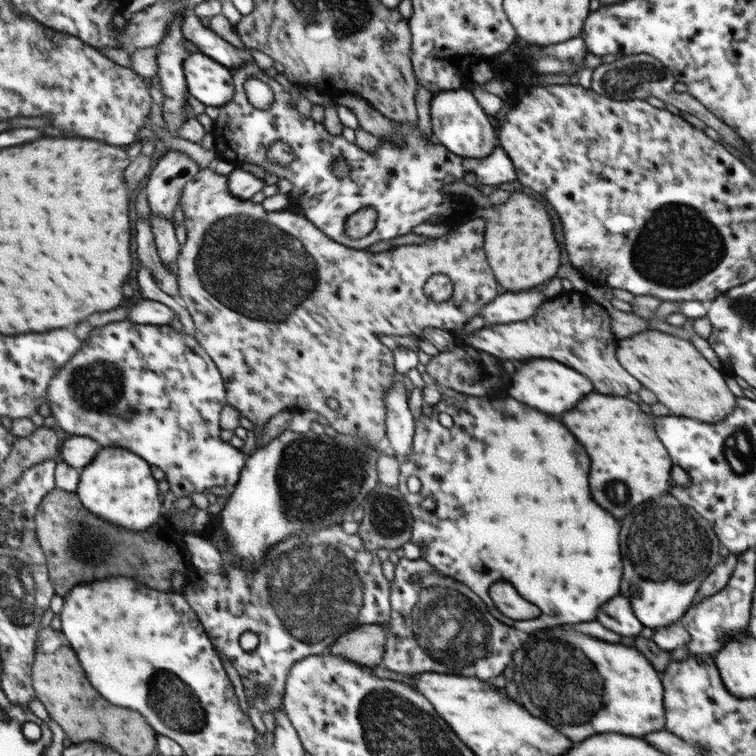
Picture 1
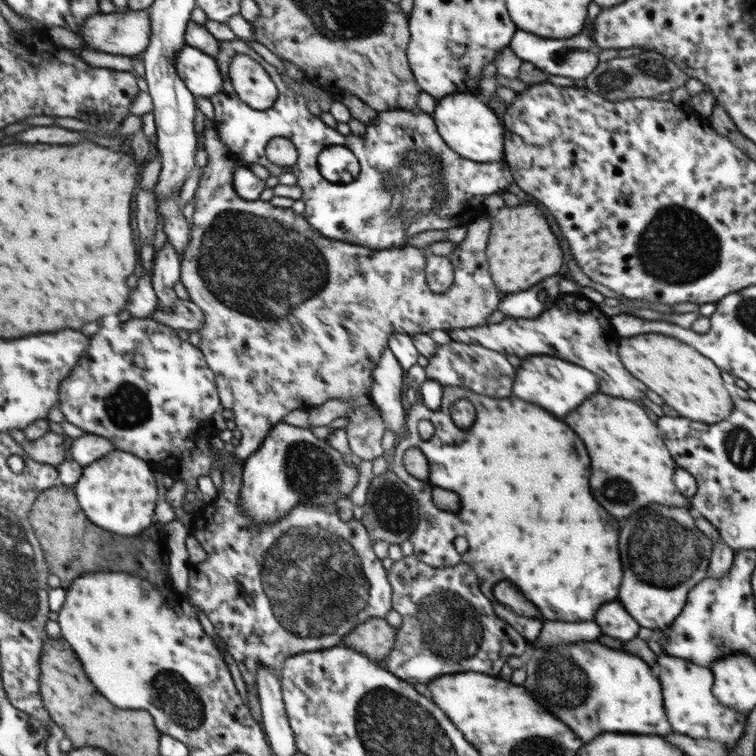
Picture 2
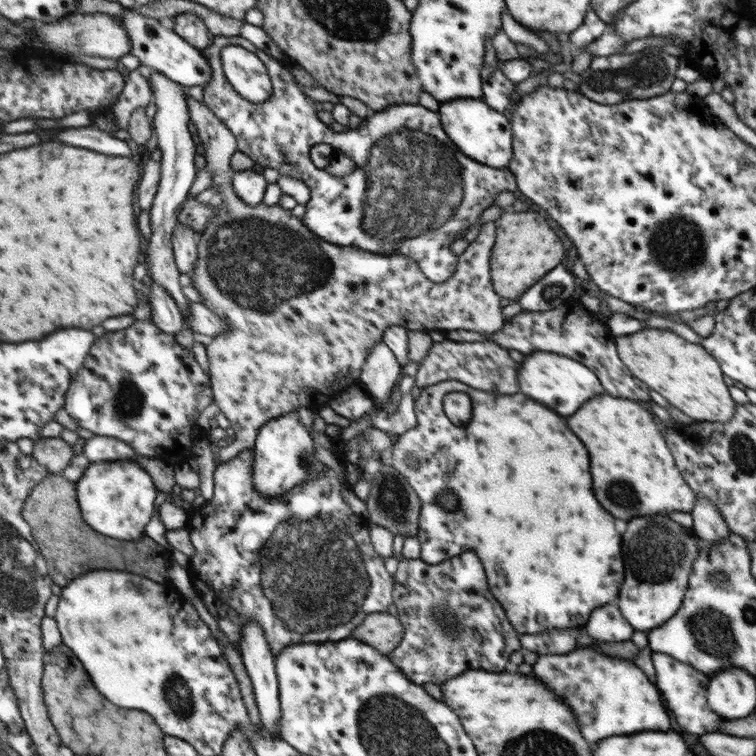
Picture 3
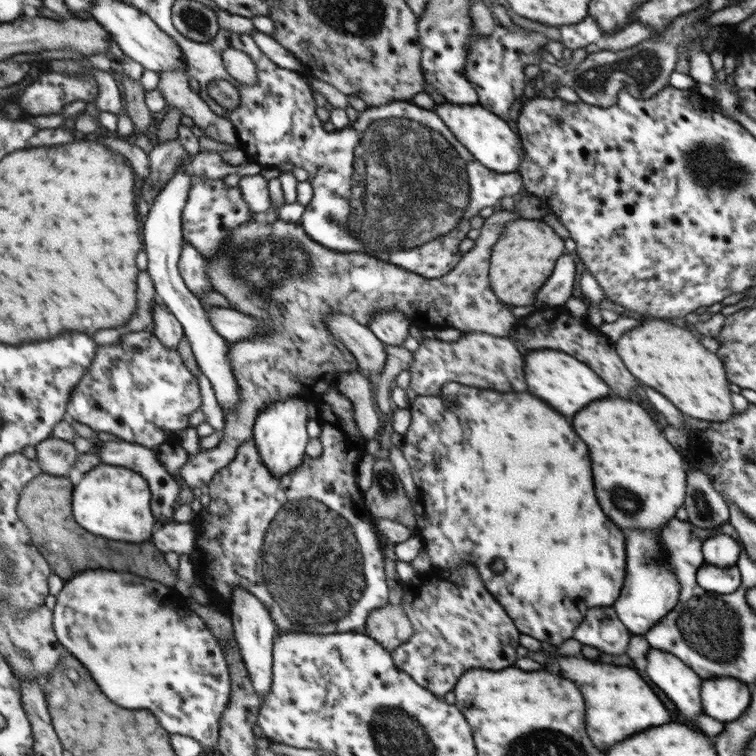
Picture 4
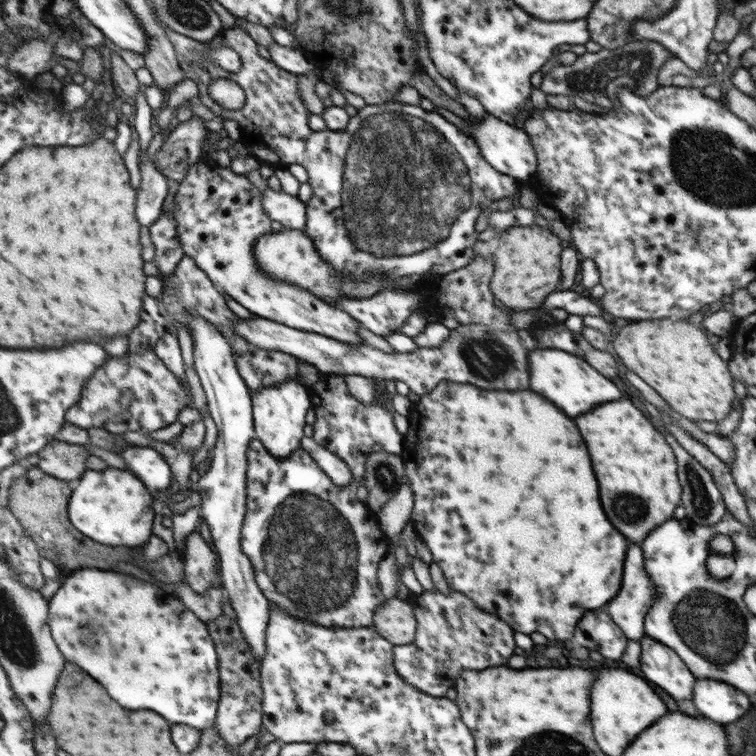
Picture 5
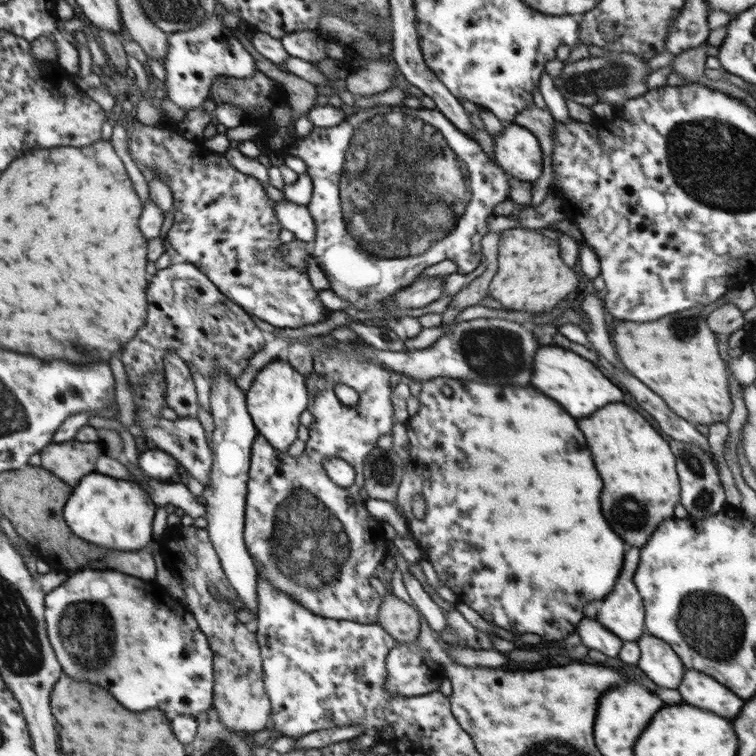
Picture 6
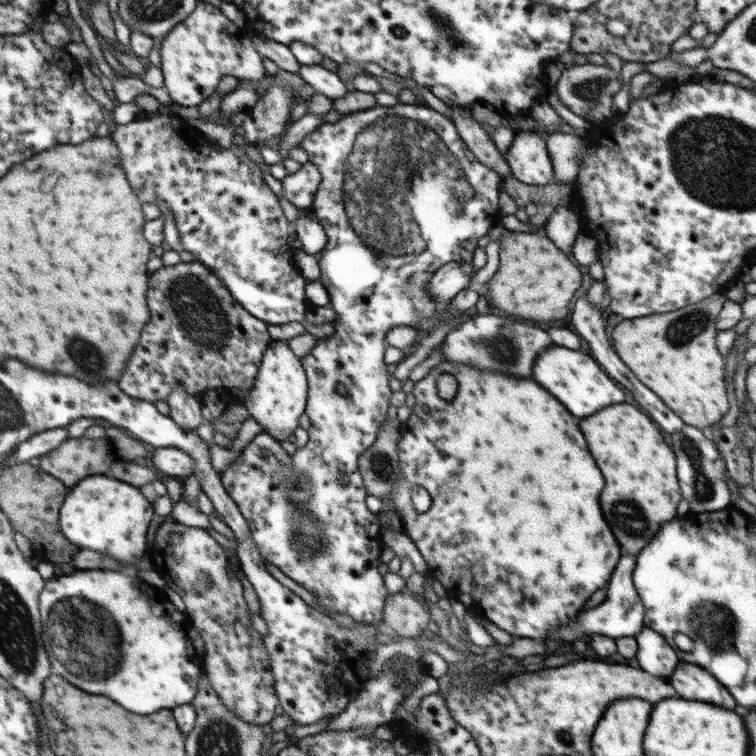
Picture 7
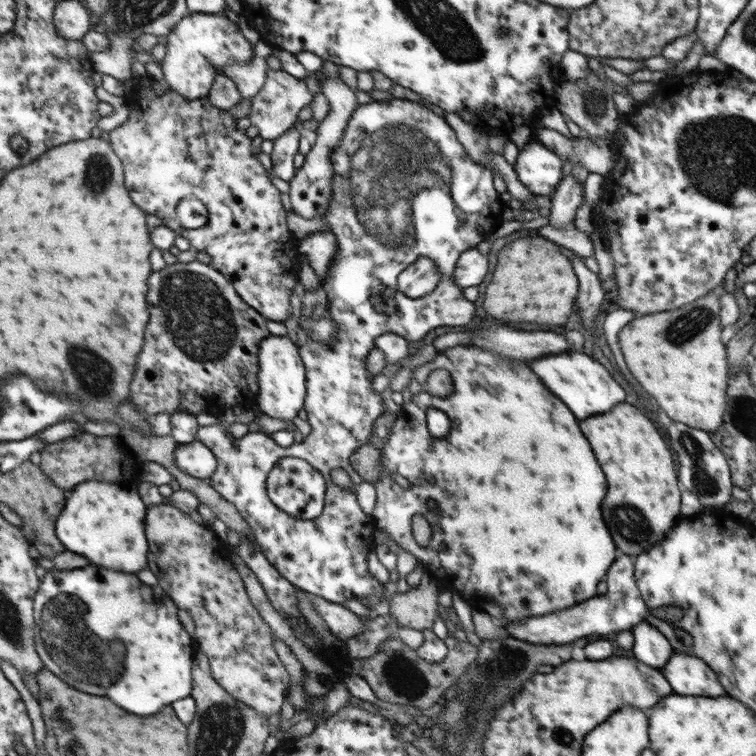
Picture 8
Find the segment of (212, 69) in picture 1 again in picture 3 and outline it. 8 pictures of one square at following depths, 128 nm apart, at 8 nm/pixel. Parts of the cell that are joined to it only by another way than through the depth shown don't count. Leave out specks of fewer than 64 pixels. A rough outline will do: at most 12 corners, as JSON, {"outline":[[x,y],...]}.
{"outline":[[116,18],[130,53],[185,88],[211,81],[209,62],[159,19]]}

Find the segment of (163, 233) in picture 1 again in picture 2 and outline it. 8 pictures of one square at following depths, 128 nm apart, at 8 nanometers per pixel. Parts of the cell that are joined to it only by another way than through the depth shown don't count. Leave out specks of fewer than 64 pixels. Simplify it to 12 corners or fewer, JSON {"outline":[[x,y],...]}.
{"outline":[[166,241],[153,258],[151,283],[158,307],[178,300],[181,258]]}

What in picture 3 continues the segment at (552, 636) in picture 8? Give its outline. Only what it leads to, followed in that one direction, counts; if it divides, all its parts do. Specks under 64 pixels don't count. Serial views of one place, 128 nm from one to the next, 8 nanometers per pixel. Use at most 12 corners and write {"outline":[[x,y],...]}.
{"outline":[[670,514],[634,518],[622,536],[616,603],[635,631],[682,605],[678,570],[700,538]]}

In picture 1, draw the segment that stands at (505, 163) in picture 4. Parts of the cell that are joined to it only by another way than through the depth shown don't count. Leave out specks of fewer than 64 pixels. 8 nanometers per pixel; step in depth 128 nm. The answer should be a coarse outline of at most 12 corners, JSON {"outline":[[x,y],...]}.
{"outline":[[472,90],[434,93],[435,139],[481,159],[498,145]]}

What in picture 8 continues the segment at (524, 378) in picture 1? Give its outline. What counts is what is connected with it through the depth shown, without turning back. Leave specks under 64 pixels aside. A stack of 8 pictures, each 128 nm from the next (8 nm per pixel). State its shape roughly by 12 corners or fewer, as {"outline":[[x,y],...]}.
{"outline":[[586,354],[530,364],[576,418],[604,414],[626,392]]}

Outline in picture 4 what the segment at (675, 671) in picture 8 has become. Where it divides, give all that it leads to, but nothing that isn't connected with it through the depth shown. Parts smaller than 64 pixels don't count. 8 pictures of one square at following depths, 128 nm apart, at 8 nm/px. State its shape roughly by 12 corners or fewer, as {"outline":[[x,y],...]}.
{"outline":[[704,679],[703,712],[726,724],[743,716],[750,686]]}

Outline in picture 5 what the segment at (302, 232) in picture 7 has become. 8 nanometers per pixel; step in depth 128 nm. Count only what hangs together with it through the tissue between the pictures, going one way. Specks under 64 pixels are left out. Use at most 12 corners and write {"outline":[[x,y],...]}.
{"outline":[[268,188],[264,212],[283,227],[305,230],[307,206]]}

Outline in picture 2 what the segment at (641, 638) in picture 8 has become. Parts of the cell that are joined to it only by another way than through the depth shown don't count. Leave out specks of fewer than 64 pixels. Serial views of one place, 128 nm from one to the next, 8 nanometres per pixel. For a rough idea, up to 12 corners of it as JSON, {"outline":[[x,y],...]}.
{"outline":[[656,656],[672,730],[733,750],[748,714],[712,692],[711,669]]}

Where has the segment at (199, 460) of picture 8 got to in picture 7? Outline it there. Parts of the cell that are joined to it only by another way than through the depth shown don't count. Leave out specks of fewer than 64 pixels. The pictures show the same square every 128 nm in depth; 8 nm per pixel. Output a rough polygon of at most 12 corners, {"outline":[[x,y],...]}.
{"outline":[[157,447],[150,465],[171,477],[193,474],[183,449]]}

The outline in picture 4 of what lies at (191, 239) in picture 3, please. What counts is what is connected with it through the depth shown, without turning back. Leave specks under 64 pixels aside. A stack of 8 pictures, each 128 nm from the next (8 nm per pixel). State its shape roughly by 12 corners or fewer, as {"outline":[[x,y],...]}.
{"outline":[[185,241],[178,268],[198,298],[211,289],[204,256]]}

